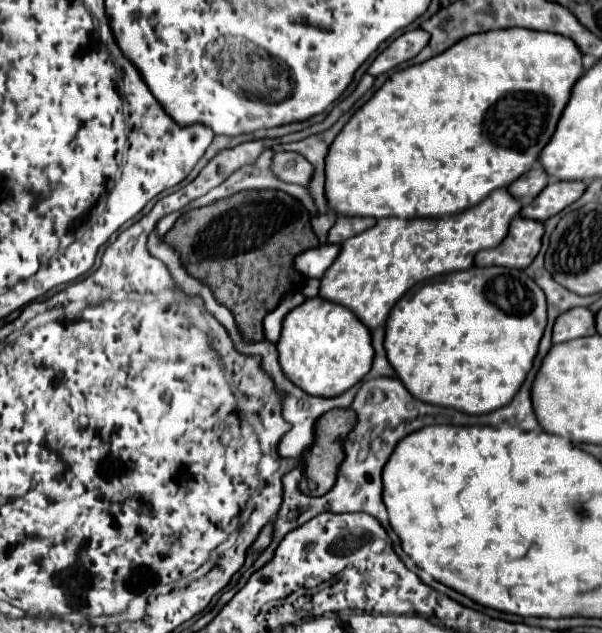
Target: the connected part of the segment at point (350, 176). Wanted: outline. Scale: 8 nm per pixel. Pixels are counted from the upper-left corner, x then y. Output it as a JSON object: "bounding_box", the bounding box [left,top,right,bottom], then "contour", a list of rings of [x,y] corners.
{"bounding_box":[325,29,583,219],"contour":[[[499,29],[499,31],[477,33],[477,35],[461,39],[457,45],[453,45],[439,57],[433,57],[431,61],[397,71],[383,83],[383,87],[361,109],[353,113],[349,123],[341,129],[341,133],[335,137],[335,141],[329,147],[329,153],[325,157],[327,161],[325,197],[327,197],[329,209],[343,217],[375,217],[375,219],[405,217],[405,219],[411,219],[411,217],[453,215],[453,213],[459,213],[463,209],[469,209],[481,203],[491,191],[511,185],[517,177],[527,173],[537,163],[541,149],[551,139],[555,125],[561,117],[561,111],[565,109],[569,101],[571,87],[581,75],[583,75],[581,53],[571,43],[569,37],[559,37],[557,33],[535,33],[529,29]]]}

